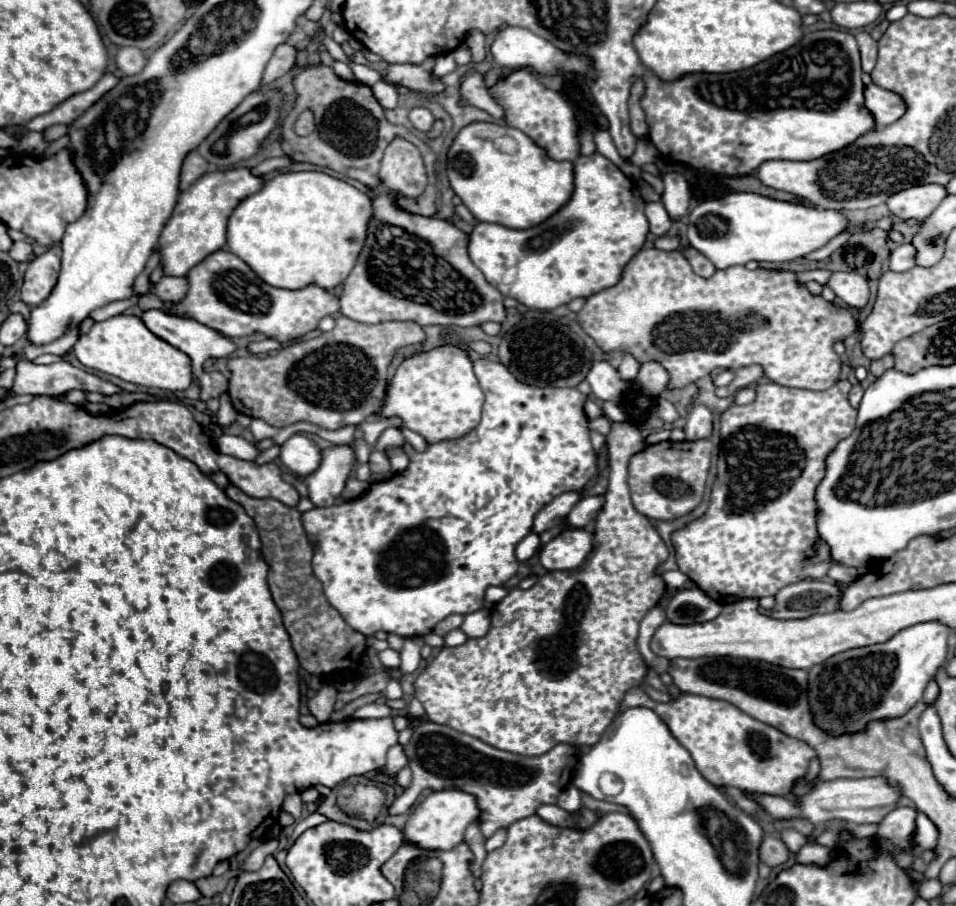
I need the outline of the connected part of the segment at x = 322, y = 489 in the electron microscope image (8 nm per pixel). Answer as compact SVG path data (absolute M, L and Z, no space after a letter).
M333 446L323 450L321 466L307 476L309 500L315 506L333 506L345 488L345 478L355 466L355 456L351 446Z

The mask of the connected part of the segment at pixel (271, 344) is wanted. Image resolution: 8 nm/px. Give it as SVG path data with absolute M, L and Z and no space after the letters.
M269 338L259 340L259 342L251 342L251 344L249 344L249 350L251 350L253 354L267 354L267 352L279 350L279 348L281 348L281 344L275 342L275 340L269 340Z

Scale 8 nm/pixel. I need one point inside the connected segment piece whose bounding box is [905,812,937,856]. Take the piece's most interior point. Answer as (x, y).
(924, 838)

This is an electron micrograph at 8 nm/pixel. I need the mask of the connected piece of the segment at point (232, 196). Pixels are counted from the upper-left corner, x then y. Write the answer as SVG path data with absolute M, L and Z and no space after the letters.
M237 168L225 172L209 172L201 176L189 190L181 192L173 214L159 236L157 248L163 264L163 276L185 276L203 258L225 248L225 228L231 212L241 200L259 192L261 186L261 178L253 176L247 168Z

